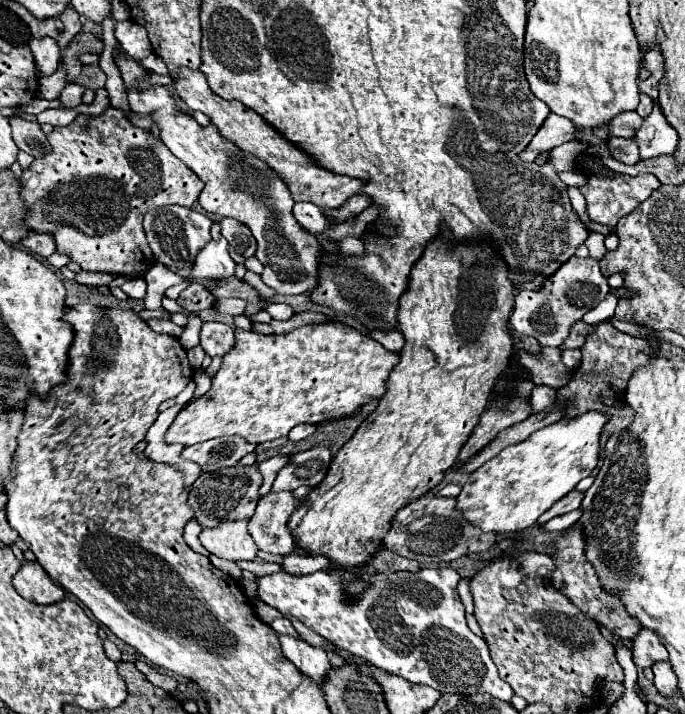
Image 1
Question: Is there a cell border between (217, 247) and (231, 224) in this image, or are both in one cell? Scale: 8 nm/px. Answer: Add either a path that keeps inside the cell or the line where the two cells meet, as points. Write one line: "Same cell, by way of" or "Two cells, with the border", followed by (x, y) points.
Two cells, with the border (219, 222), (220, 234), (224, 236), (224, 238), (228, 241), (229, 244), (228, 252), (230, 258), (232, 258), (234, 262), (237, 262), (238, 267)

